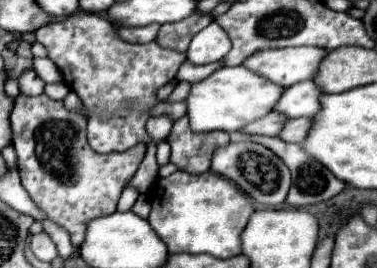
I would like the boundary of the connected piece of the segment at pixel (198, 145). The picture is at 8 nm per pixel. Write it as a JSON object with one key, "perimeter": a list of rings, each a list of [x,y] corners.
{"perimeter":[[[183,117],[173,125],[167,143],[171,145],[171,163],[177,165],[179,171],[197,175],[209,171],[215,149],[229,143],[229,133],[211,131],[195,135],[189,129],[187,117]]]}

